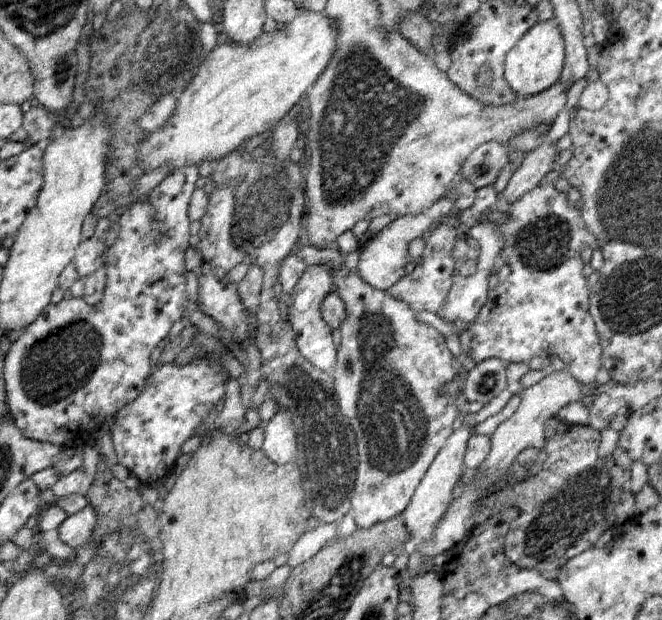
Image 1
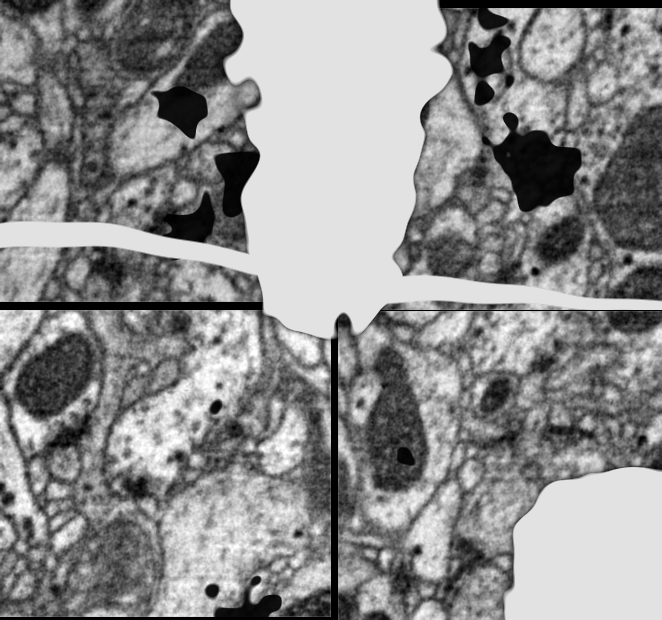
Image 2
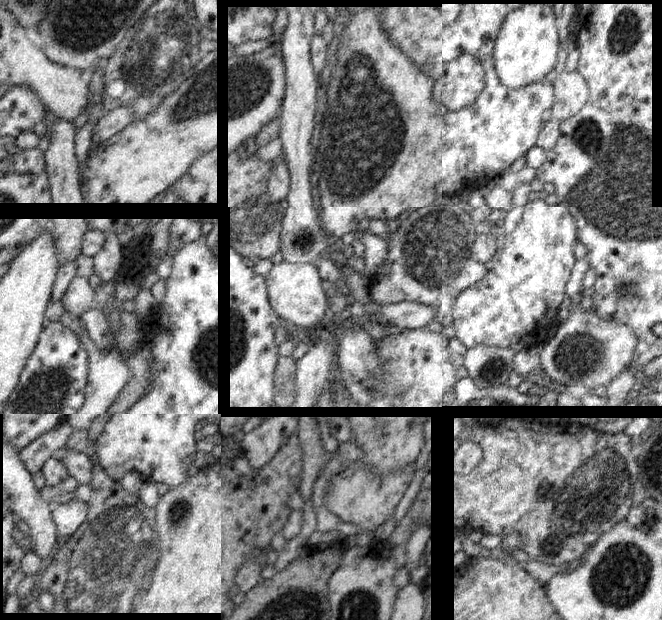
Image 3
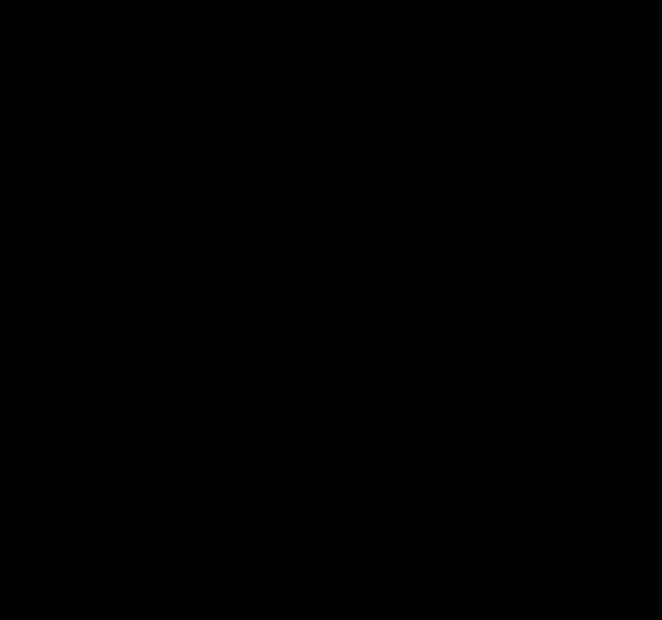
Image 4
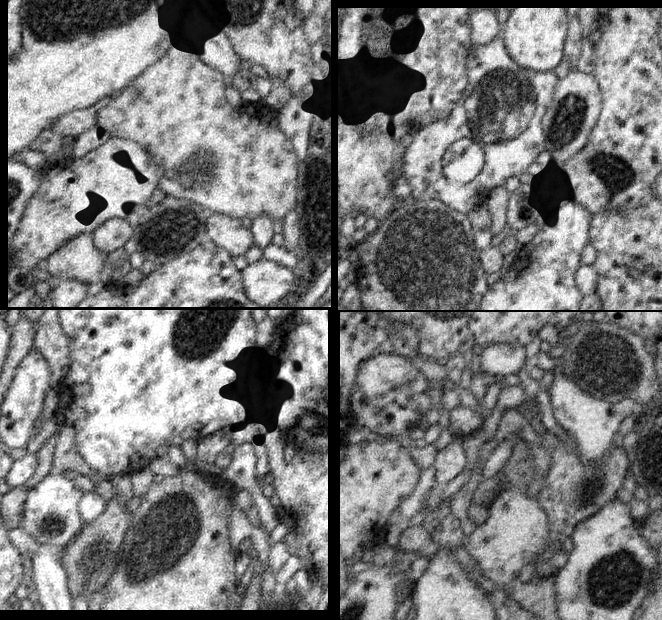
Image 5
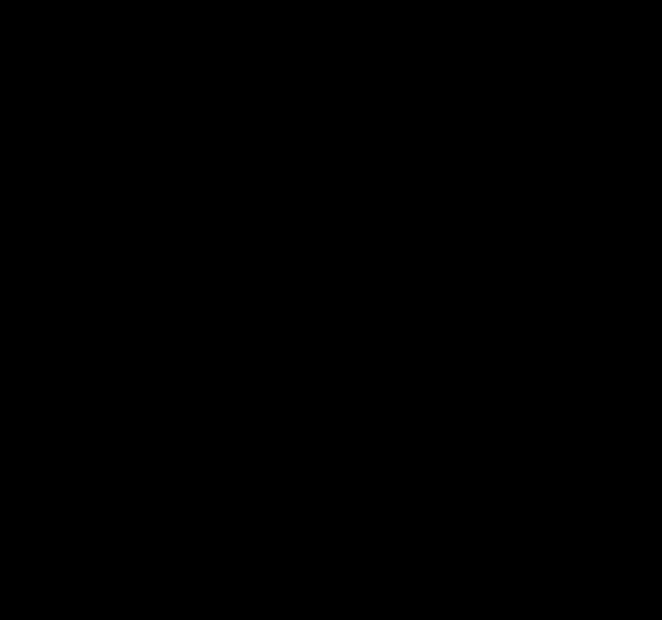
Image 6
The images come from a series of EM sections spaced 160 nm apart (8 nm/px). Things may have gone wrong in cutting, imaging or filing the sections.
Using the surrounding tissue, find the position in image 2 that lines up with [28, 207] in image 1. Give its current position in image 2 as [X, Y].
[20, 186]

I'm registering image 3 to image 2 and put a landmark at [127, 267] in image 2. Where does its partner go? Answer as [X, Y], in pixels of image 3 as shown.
[133, 277]

